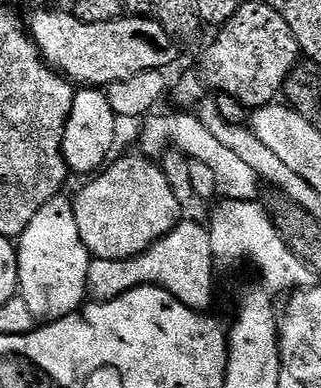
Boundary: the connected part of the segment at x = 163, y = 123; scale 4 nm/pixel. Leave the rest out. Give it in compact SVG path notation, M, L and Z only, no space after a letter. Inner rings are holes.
M175 111L179 113L167 113L164 117L155 117L151 115L142 122L143 134L140 135L139 141L143 144L142 152L148 158L155 159L160 155L166 154L169 147L179 149L186 153L187 157L194 161L199 161L207 167L212 167L213 175L216 176L217 195L222 200L229 201L253 201L260 195L259 188L261 182L257 171L249 167L229 147L225 147L219 140L213 139L213 134L207 130L205 123L201 123L198 115L189 114L187 111ZM207 153L216 153L219 155L219 161L211 158Z

